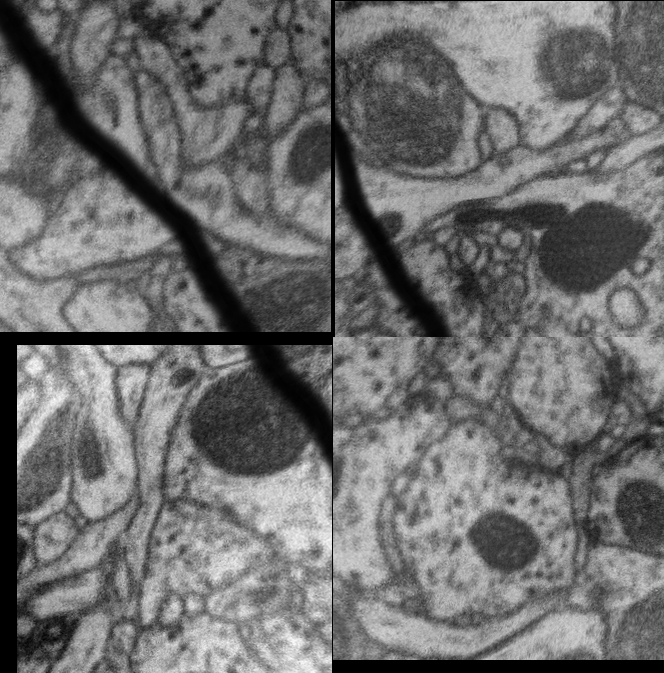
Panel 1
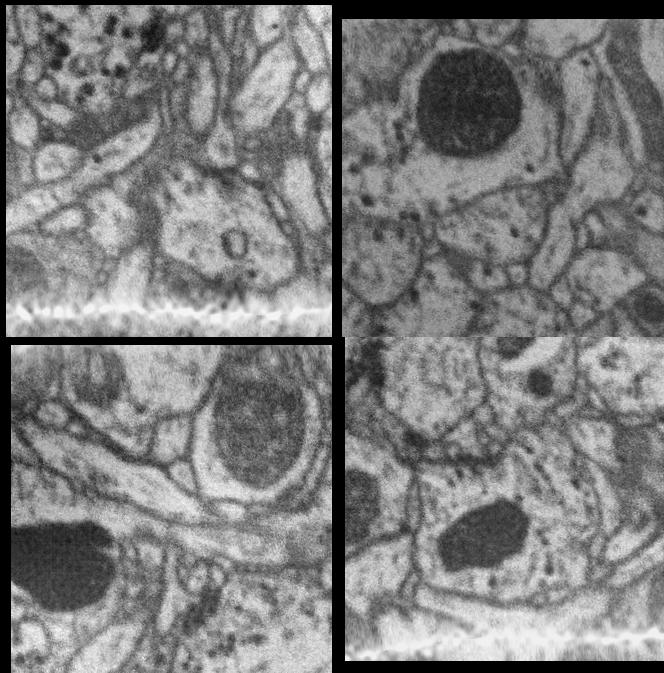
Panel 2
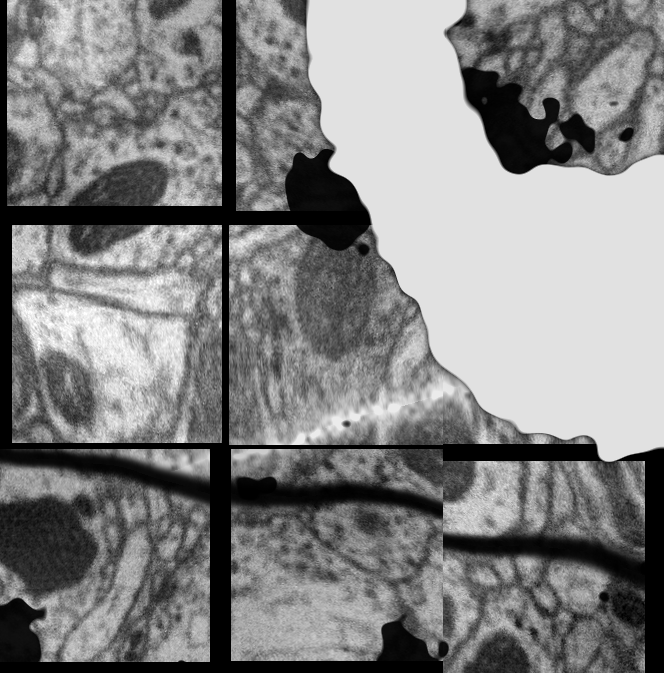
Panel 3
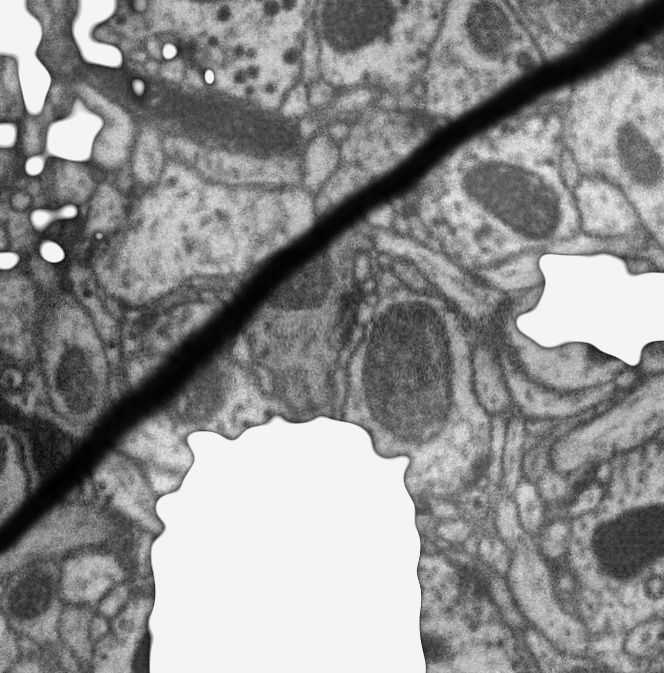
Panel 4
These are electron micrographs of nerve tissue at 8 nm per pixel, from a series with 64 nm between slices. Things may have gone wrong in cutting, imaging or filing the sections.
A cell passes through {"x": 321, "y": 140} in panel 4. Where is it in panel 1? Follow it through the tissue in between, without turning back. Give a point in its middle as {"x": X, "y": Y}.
{"x": 287, "y": 97}

